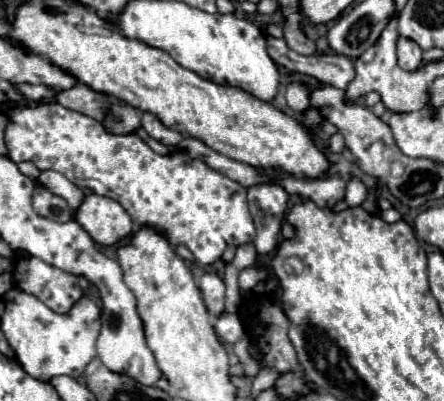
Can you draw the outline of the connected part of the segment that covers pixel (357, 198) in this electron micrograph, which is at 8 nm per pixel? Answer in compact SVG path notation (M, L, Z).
M350 177L348 185L346 185L346 193L344 193L344 199L336 203L334 211L342 211L342 209L348 209L348 207L358 207L366 201L366 195L368 195L368 189L366 185L362 183L362 179L358 177Z

